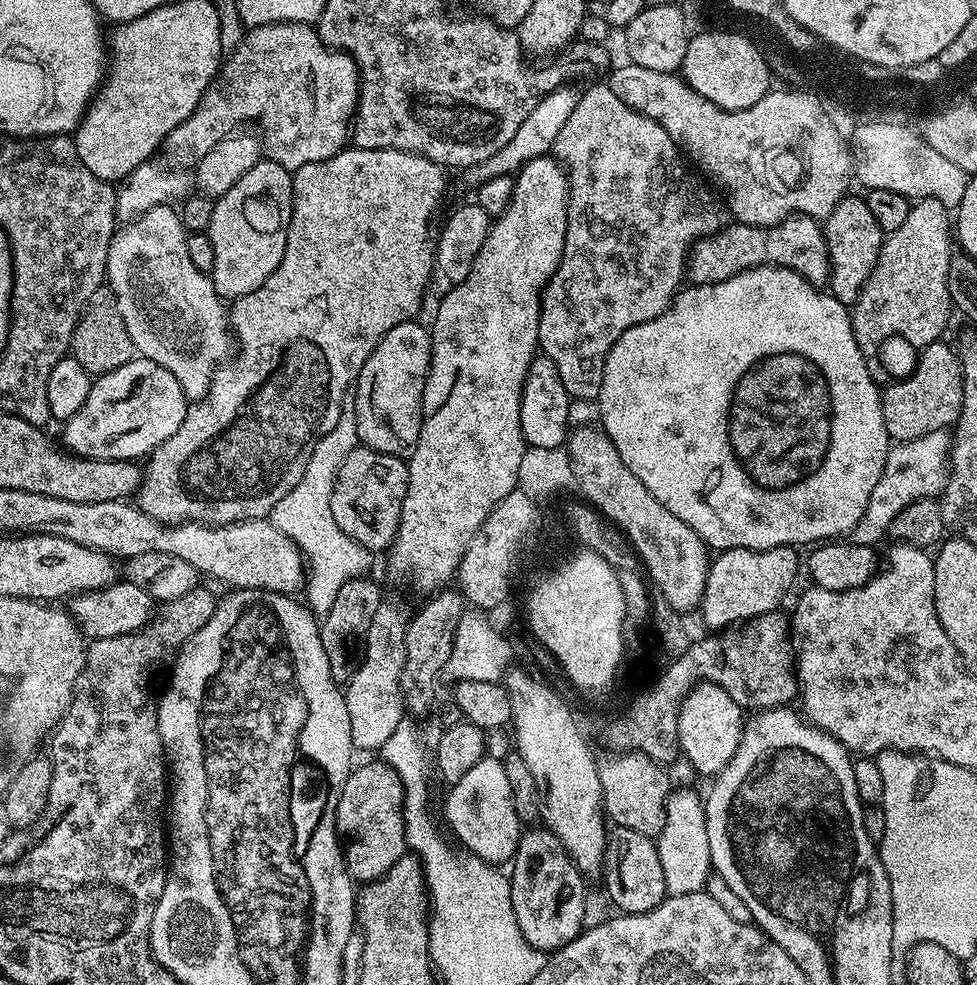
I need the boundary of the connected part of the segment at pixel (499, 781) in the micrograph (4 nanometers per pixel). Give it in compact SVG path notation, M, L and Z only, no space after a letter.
M499 759L479 760L458 782L447 789L448 801L444 804L444 816L452 827L451 835L465 844L471 855L487 860L493 866L504 866L516 855L520 841L522 821L514 810L510 782Z

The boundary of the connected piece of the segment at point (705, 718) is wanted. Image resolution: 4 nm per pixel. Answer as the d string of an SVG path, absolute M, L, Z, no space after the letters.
M701 682L689 692L678 714L678 738L683 759L692 765L696 774L715 778L734 758L746 723L745 713L722 690L722 686Z

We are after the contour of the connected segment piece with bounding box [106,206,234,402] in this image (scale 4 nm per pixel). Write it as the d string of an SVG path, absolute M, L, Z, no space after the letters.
M168 206L163 212L161 220L140 218L125 223L124 229L120 228L113 235L112 244L108 247L106 284L116 296L118 310L122 314L122 322L126 322L133 349L143 359L153 360L158 366L170 370L170 374L178 378L185 396L195 402L204 399L212 385L212 375L229 359L228 351L231 348L233 351L234 336L230 331L230 316L225 301L214 290L211 275L198 270L198 266L190 262L190 253L186 251L190 234L180 221L179 211Z

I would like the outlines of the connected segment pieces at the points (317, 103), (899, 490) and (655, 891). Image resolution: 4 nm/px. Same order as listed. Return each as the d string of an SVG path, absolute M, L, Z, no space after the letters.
M286 21L284 23L262 25L253 27L251 31L245 35L242 43L238 46L238 50L234 50L234 54L227 57L221 63L218 75L210 82L210 86L202 94L202 98L198 102L198 106L194 110L194 114L190 114L190 118L186 118L186 122L182 122L174 130L170 130L170 134L162 145L163 155L168 155L173 165L184 166L180 164L195 165L196 161L202 159L210 150L214 150L214 146L218 146L218 142L222 142L227 136L233 135L241 126L248 126L251 120L257 120L260 123L258 129L259 135L262 137L262 152L265 157L274 162L278 162L278 166L289 170L295 170L306 166L310 162L322 162L326 158L330 158L334 154L341 152L350 140L350 124L356 111L356 101L360 99L360 72L356 68L356 63L347 52L339 51L320 41L320 36L316 32L315 27L311 23L299 24L294 21Z
M934 430L930 434L922 434L922 438L902 440L889 447L882 478L878 478L878 486L874 486L874 494L870 494L870 505L874 509L871 513L874 527L887 529L894 522L894 518L898 514L902 514L902 510L906 510L906 506L910 506L910 502L936 498L943 493L944 483L948 481L951 446L952 436L947 431Z
M613 827L608 834L608 845L604 851L604 866L602 877L608 887L606 896L609 901L617 904L619 911L624 914L642 914L657 908L668 896L666 890L666 878L662 874L662 862L656 849L657 841L646 834L638 834L638 830L626 830L625 828Z

